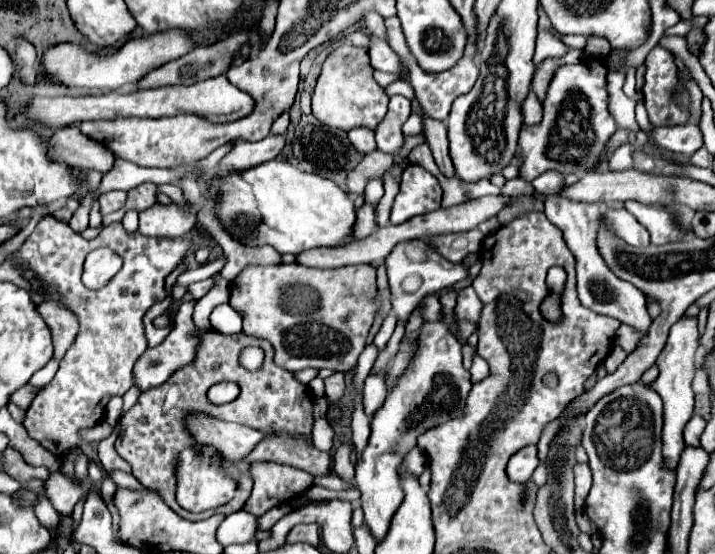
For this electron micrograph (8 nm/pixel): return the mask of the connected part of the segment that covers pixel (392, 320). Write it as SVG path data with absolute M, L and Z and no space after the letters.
M389 315L384 319L378 333L373 340L373 343L376 345L376 347L378 347L379 351L386 347L390 337L394 332L396 323L397 318L394 316Z

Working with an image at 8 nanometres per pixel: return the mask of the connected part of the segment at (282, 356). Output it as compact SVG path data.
M250 265L232 283L230 305L244 311L244 333L268 339L276 349L278 367L302 371L306 367L350 371L362 349L366 347L368 331L374 323L376 307L376 269L372 265L348 265L338 269L316 269L304 265Z

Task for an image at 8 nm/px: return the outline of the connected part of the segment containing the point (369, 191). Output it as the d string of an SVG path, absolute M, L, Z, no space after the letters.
M374 179L366 185L366 191L364 191L364 199L368 205L378 205L378 201L382 199L384 195L384 187L382 187L382 181L380 179Z

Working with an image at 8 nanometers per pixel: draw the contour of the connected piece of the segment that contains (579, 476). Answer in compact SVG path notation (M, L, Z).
M576 463L574 465L574 481L576 481L576 511L580 511L584 507L586 501L586 493L592 487L592 471L588 467L588 463Z

